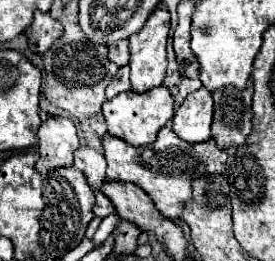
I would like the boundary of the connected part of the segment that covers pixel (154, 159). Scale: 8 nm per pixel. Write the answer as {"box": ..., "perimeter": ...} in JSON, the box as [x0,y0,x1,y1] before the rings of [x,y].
{"box":[100,127,230,219],"perimeter":[[[162,127],[156,141],[146,147],[130,147],[126,141],[108,133],[104,133],[100,139],[104,157],[108,161],[106,177],[110,181],[128,181],[138,185],[166,219],[180,217],[184,201],[188,201],[192,195],[192,179],[196,175],[224,173],[230,153],[230,149],[218,149],[214,139],[204,143],[186,143],[170,127]]]}

